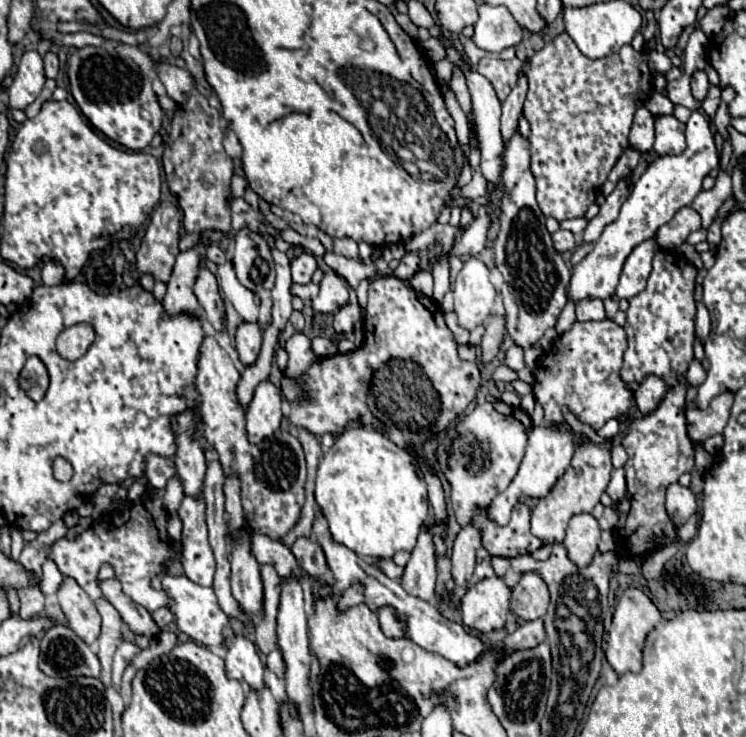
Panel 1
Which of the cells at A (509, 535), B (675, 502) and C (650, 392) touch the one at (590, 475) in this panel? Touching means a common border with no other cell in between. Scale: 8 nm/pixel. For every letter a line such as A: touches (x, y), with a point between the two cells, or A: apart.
A: touches (531, 531)
B: apart
C: apart

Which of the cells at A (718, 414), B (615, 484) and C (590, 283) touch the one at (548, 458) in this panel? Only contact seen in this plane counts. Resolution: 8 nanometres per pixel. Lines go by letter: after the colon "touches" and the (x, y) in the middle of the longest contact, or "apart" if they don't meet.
A: apart
B: apart
C: apart

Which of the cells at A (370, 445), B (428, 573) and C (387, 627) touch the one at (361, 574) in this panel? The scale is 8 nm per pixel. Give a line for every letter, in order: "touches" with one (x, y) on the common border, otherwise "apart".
A: touches (335, 540)
B: touches (413, 595)
C: touches (395, 616)

